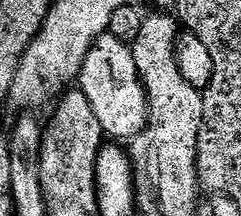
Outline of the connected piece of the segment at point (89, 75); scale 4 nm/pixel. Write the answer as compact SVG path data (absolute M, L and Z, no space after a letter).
M111 33L101 35L93 44L89 56L85 56L85 64L79 73L77 86L85 92L85 97L89 100L108 139L133 139L146 126L147 94L139 80L131 46L117 40Z

